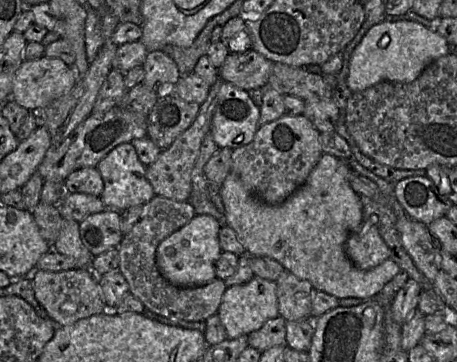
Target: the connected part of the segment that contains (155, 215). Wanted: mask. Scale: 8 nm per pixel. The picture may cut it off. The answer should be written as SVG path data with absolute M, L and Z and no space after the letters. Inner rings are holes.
M154 196L143 205L139 221L133 226L118 246L118 269L126 279L129 292L139 299L147 310L168 319L195 322L206 321L216 314L227 289L223 280L215 278L209 283L195 287L178 287L167 281L156 264L156 249L161 241L186 225L196 215L188 201L176 201Z

